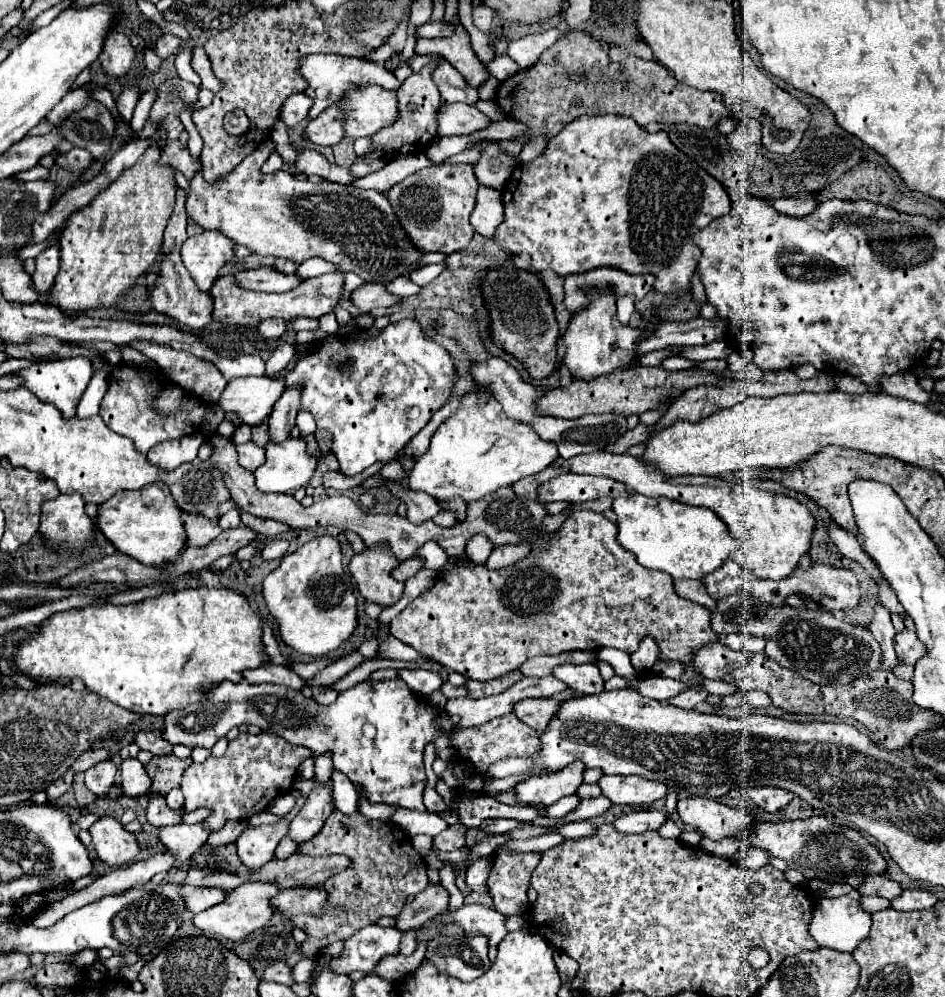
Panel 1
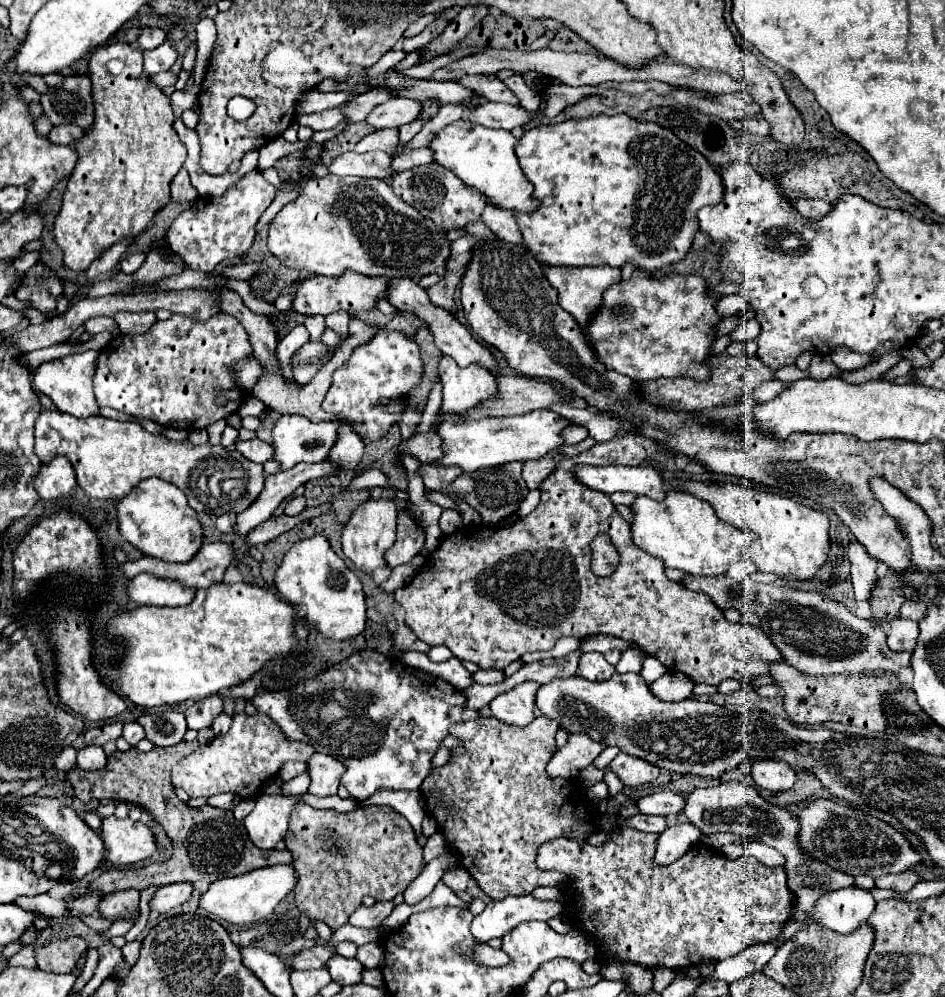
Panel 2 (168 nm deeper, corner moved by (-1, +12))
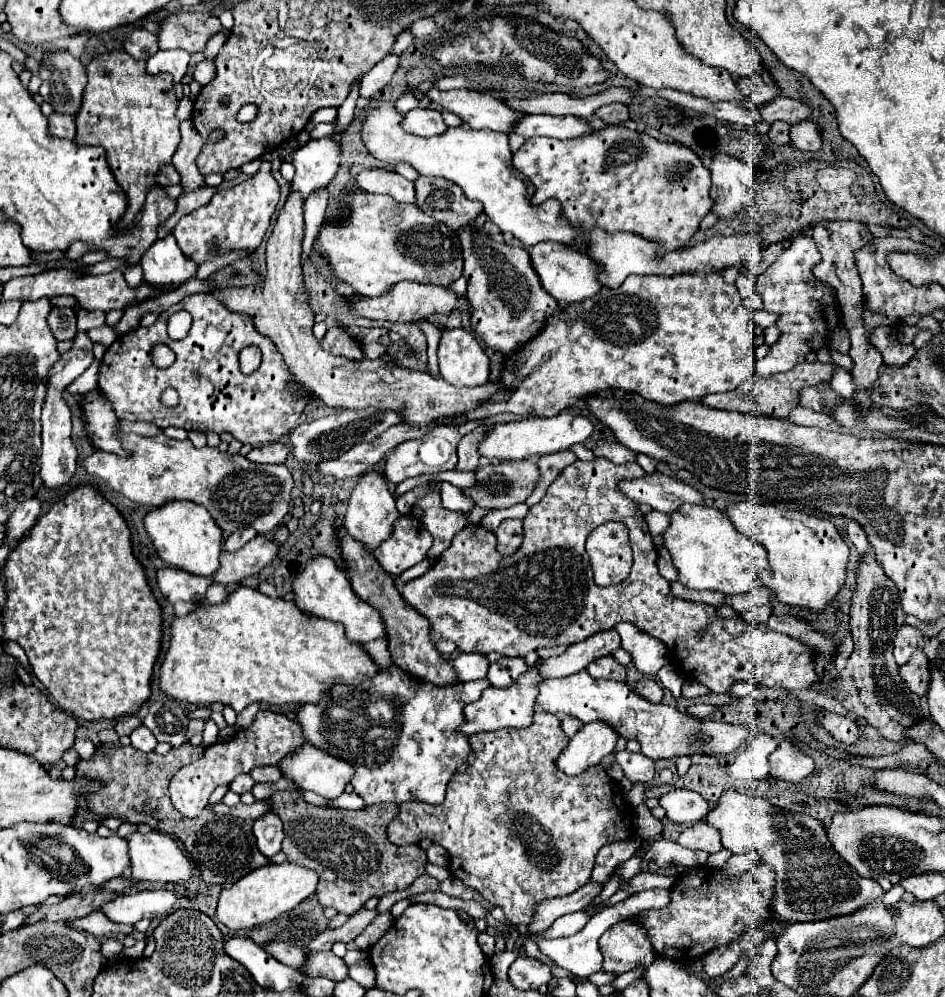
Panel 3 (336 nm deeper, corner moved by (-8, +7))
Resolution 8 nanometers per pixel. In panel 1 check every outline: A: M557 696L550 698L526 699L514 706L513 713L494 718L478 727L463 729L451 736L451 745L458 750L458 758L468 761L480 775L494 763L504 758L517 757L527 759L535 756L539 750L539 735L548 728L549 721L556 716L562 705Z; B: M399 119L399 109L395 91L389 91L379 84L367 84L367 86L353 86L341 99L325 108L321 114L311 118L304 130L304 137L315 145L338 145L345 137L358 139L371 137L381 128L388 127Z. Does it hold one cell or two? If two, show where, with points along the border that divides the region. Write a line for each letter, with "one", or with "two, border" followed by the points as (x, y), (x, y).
A: two, border (513, 712), (526, 724), (538, 735)
B: two, border (335, 104), (342, 121), (345, 136)

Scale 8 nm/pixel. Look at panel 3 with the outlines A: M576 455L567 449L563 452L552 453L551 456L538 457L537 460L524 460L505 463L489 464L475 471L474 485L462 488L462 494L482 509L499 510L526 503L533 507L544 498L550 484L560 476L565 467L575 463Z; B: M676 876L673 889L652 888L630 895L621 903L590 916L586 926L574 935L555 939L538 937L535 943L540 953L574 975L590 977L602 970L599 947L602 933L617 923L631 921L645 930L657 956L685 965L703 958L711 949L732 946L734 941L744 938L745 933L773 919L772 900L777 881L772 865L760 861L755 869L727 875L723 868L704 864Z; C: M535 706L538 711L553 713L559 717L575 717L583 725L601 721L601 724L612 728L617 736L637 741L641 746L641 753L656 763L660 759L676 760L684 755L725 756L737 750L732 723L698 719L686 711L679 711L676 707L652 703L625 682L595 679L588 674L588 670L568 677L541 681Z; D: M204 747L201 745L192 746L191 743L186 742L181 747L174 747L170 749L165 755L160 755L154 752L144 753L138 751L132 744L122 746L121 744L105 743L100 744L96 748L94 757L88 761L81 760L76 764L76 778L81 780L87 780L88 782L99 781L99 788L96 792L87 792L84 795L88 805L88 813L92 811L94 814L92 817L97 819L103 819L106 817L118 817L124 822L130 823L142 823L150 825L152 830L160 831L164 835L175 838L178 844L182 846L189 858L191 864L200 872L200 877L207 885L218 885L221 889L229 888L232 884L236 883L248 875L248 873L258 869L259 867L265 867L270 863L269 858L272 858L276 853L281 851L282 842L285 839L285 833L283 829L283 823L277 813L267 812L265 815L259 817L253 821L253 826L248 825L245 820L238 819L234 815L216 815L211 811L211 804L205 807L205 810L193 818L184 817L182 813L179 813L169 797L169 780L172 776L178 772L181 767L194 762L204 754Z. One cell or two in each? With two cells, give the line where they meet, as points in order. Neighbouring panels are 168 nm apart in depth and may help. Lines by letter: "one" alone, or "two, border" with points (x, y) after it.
A: two, border (536, 461), (536, 468), (538, 470), (537, 481), (525, 502)
B: two, border (669, 890), (669, 901), (666, 904), (659, 908), (637, 912), (629, 920)
C: one
D: two, border (253, 826), (252, 835), (255, 844), (268, 858)

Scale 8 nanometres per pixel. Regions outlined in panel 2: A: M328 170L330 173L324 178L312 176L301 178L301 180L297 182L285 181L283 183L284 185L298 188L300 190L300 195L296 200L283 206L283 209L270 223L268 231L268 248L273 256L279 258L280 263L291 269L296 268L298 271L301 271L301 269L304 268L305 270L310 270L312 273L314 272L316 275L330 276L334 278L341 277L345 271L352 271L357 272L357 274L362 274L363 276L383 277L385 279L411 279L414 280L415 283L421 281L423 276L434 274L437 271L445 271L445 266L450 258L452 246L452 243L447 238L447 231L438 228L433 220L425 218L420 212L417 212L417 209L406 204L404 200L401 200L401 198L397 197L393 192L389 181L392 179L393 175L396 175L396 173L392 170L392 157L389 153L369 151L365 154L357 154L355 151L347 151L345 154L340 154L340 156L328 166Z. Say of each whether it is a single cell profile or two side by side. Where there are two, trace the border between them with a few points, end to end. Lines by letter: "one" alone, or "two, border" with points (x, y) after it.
A: two, border (329, 173), (341, 176), (374, 177), (388, 182)

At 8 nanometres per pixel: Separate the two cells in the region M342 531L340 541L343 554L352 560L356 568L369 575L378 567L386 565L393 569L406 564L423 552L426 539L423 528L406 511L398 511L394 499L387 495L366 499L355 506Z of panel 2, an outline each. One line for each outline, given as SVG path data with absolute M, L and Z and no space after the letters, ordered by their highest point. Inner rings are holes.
M387 495L366 499L351 512L349 520L343 525L340 541L343 554L351 559L361 572L371 575L373 570L386 565L384 555L395 542L398 515L394 499Z
M403 509L399 511L395 542L384 555L386 566L393 569L409 562L423 552L425 539L423 528L418 526L414 518L408 516Z

